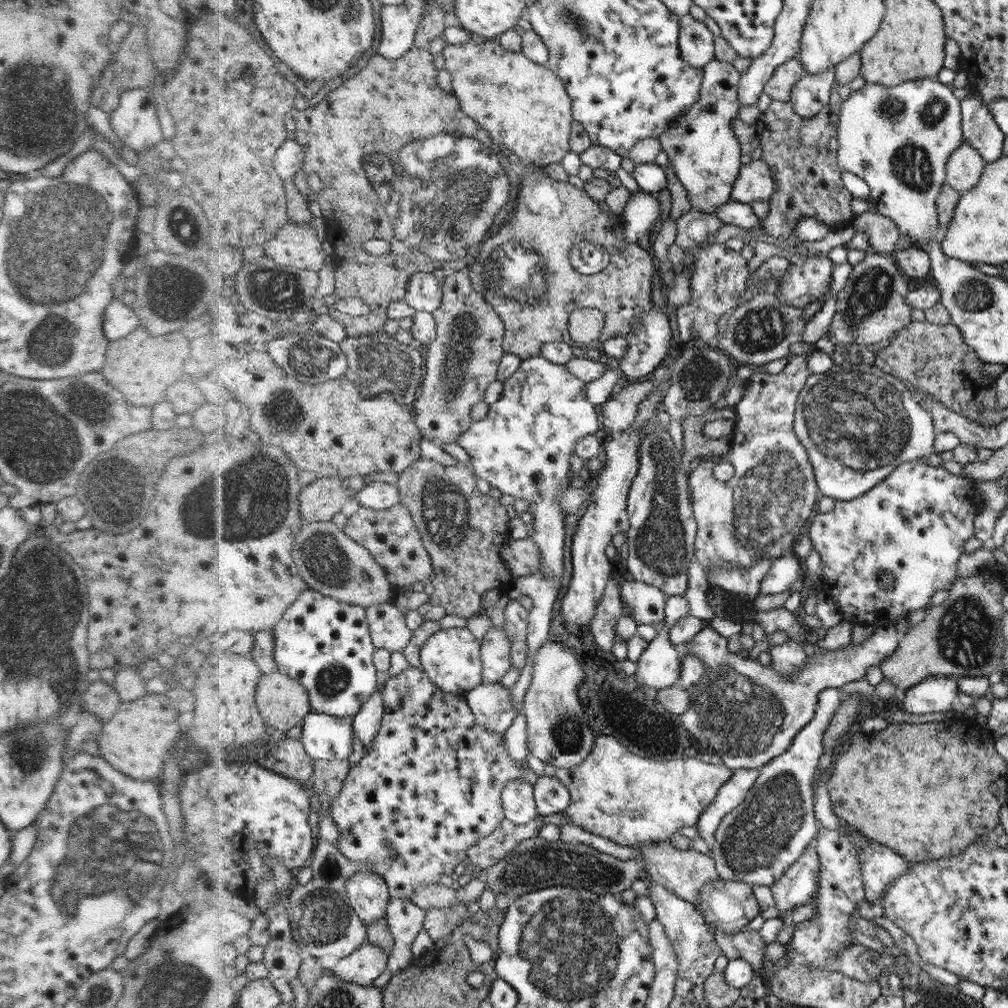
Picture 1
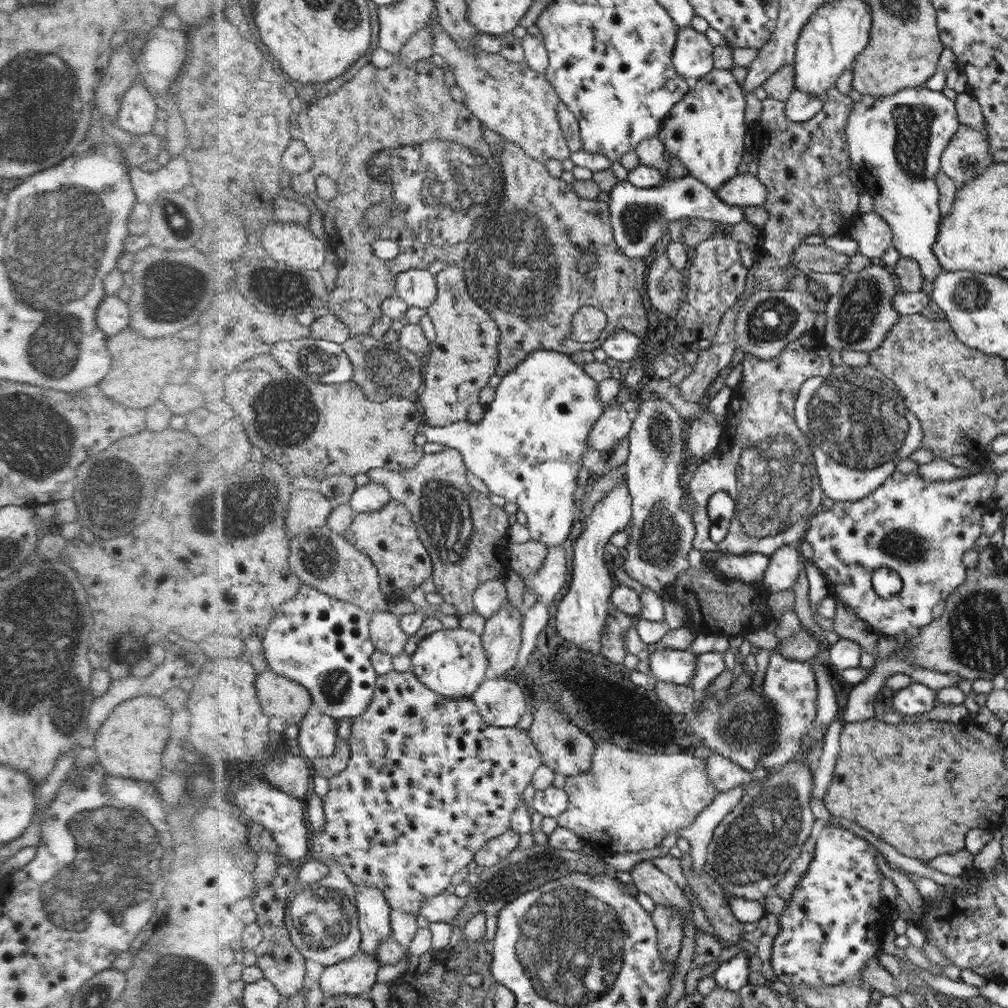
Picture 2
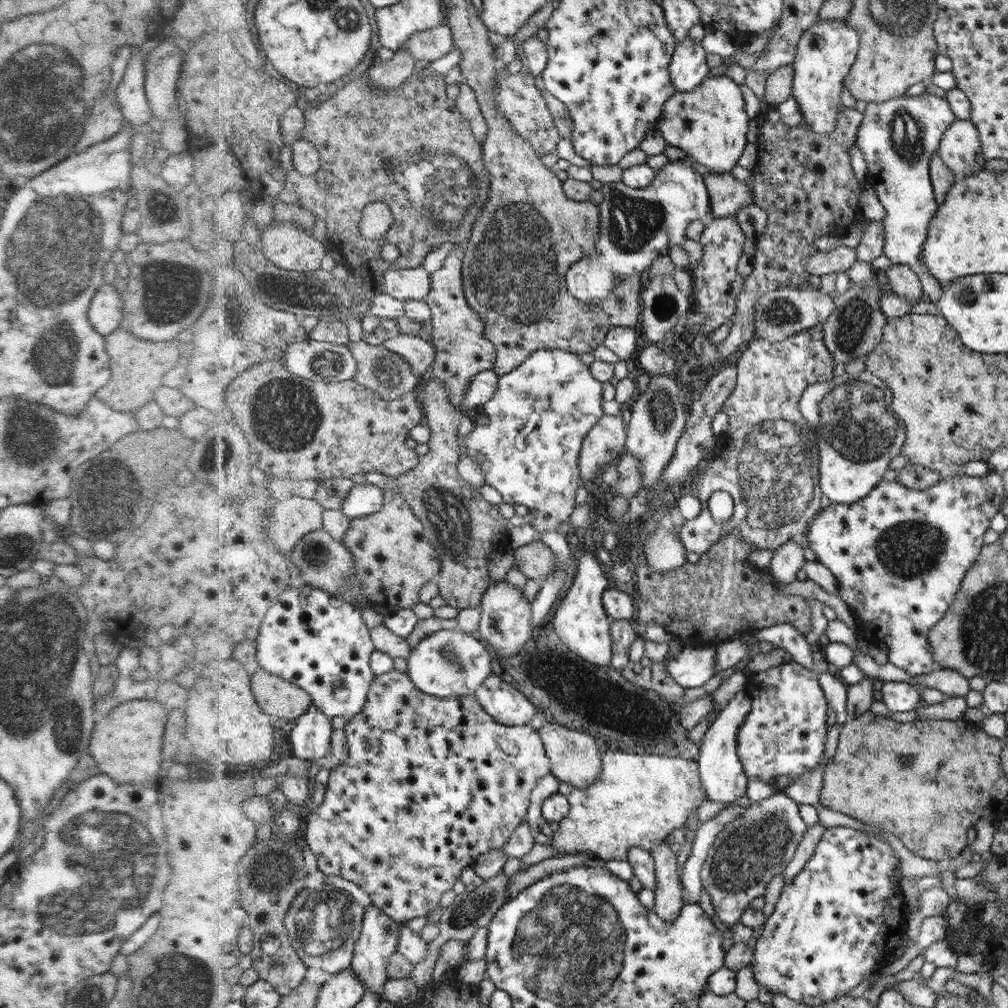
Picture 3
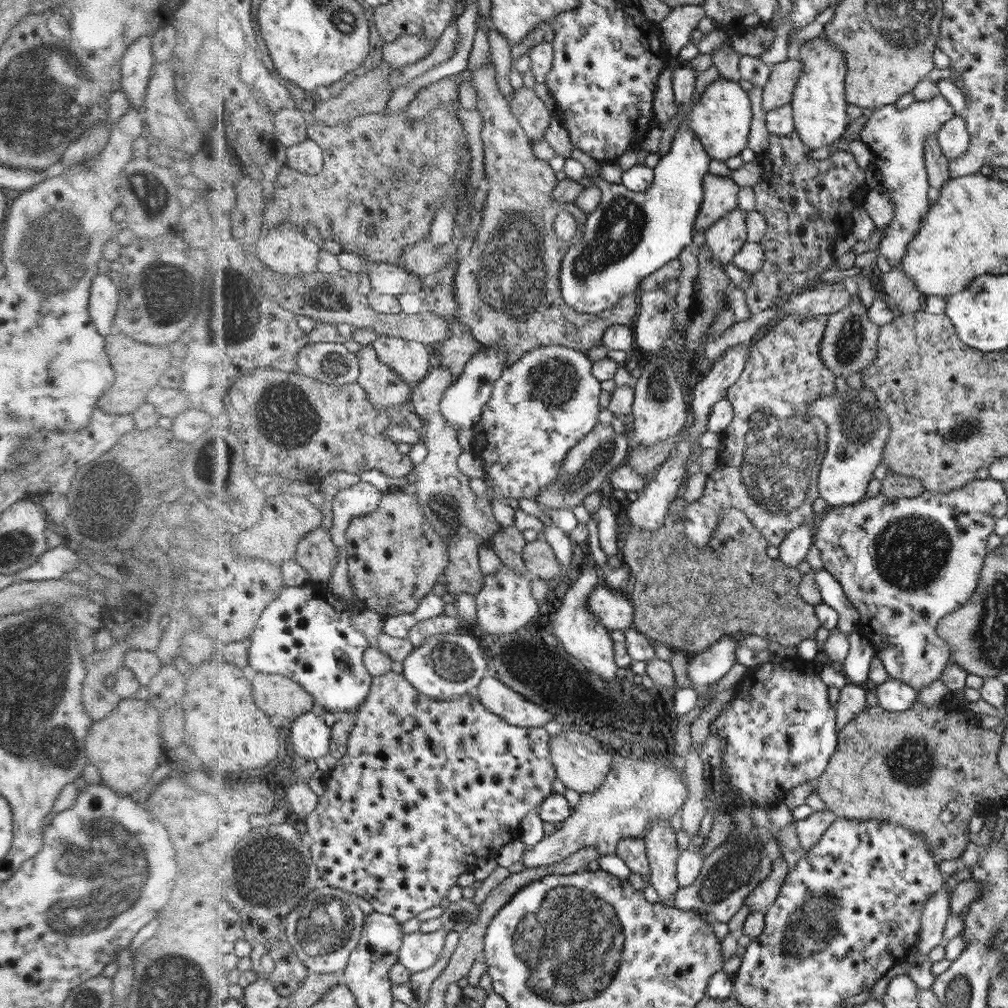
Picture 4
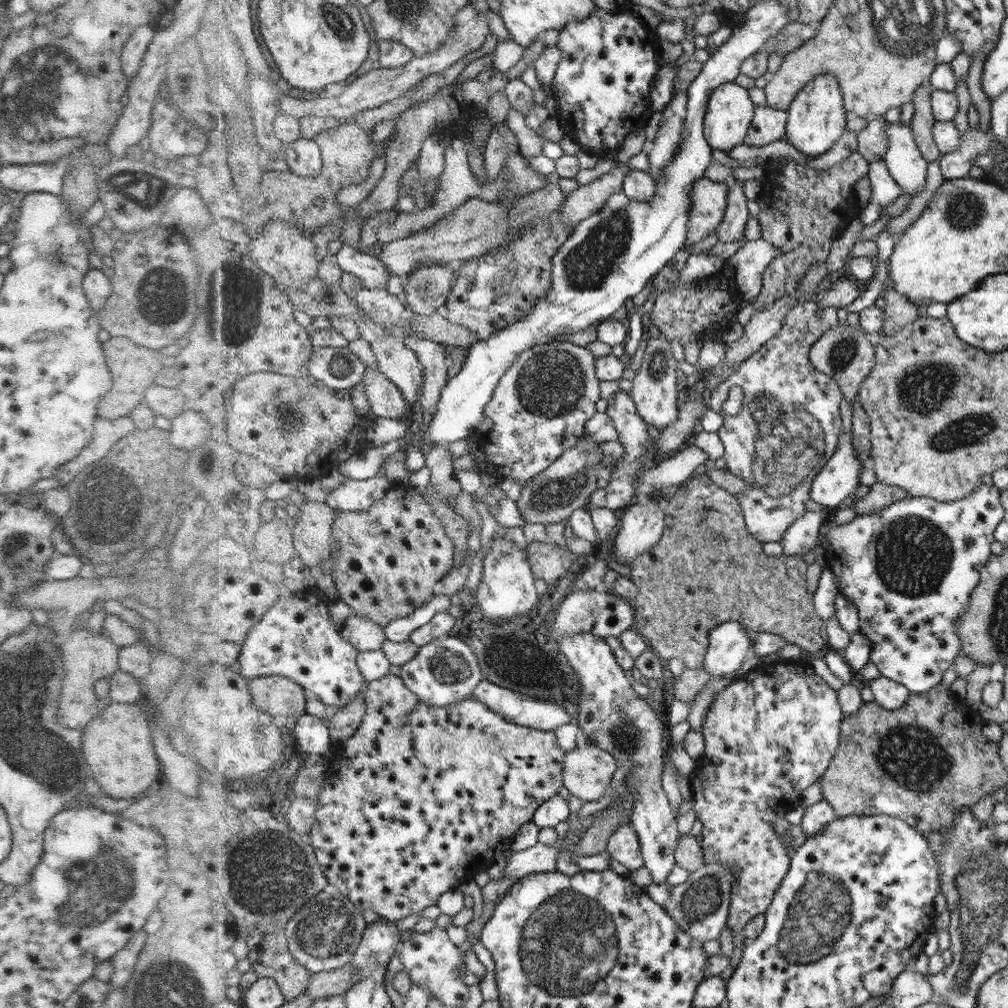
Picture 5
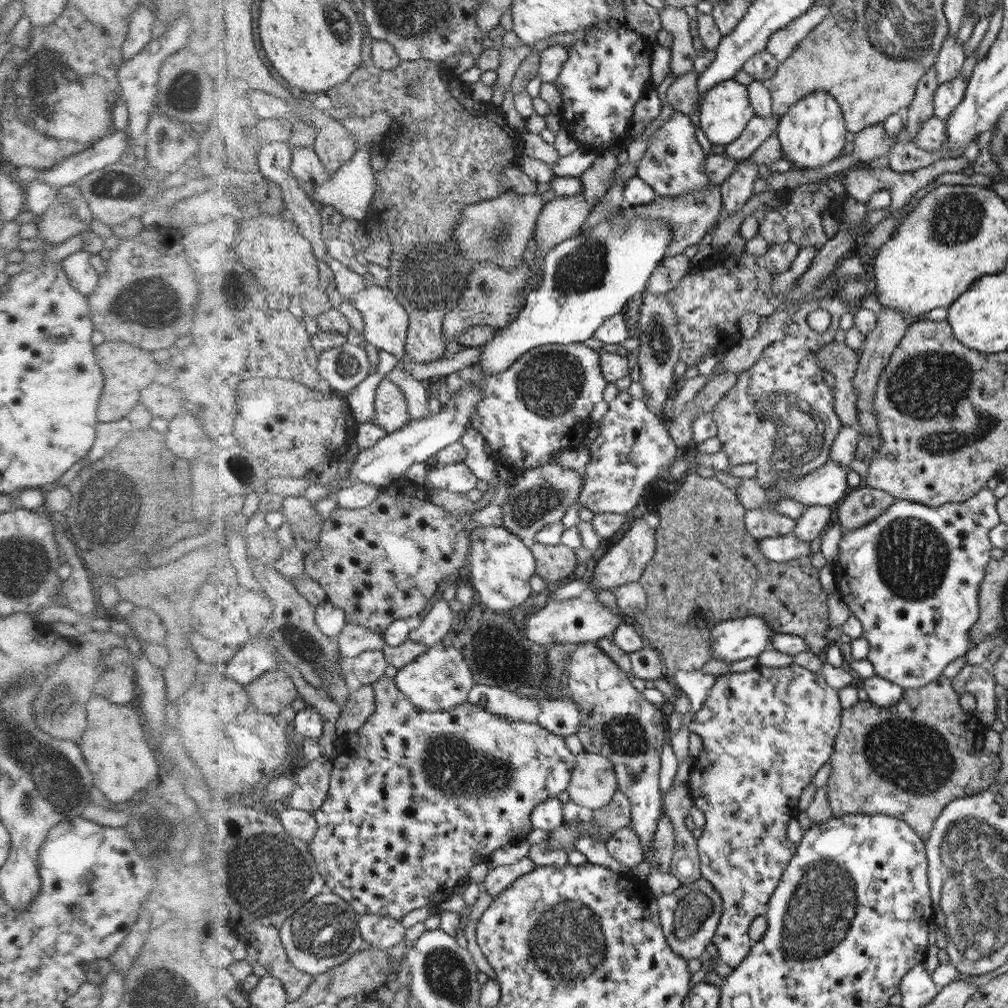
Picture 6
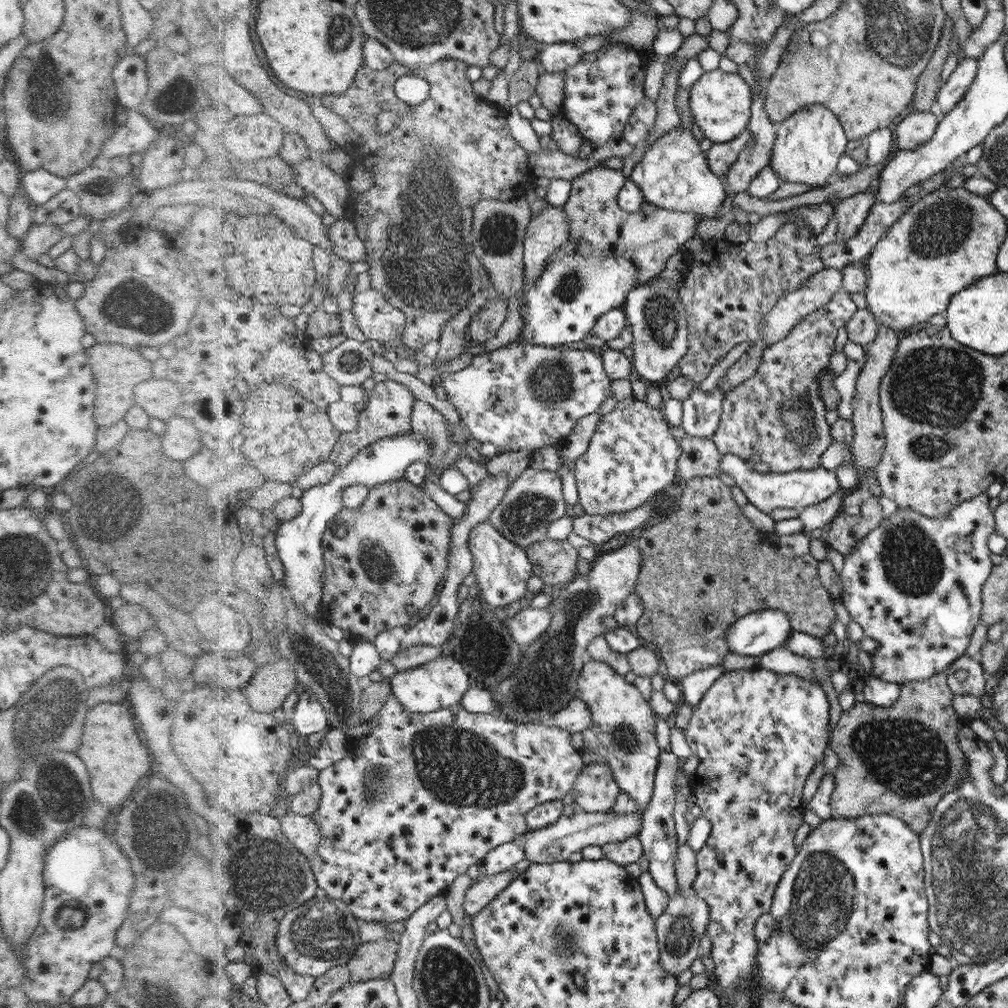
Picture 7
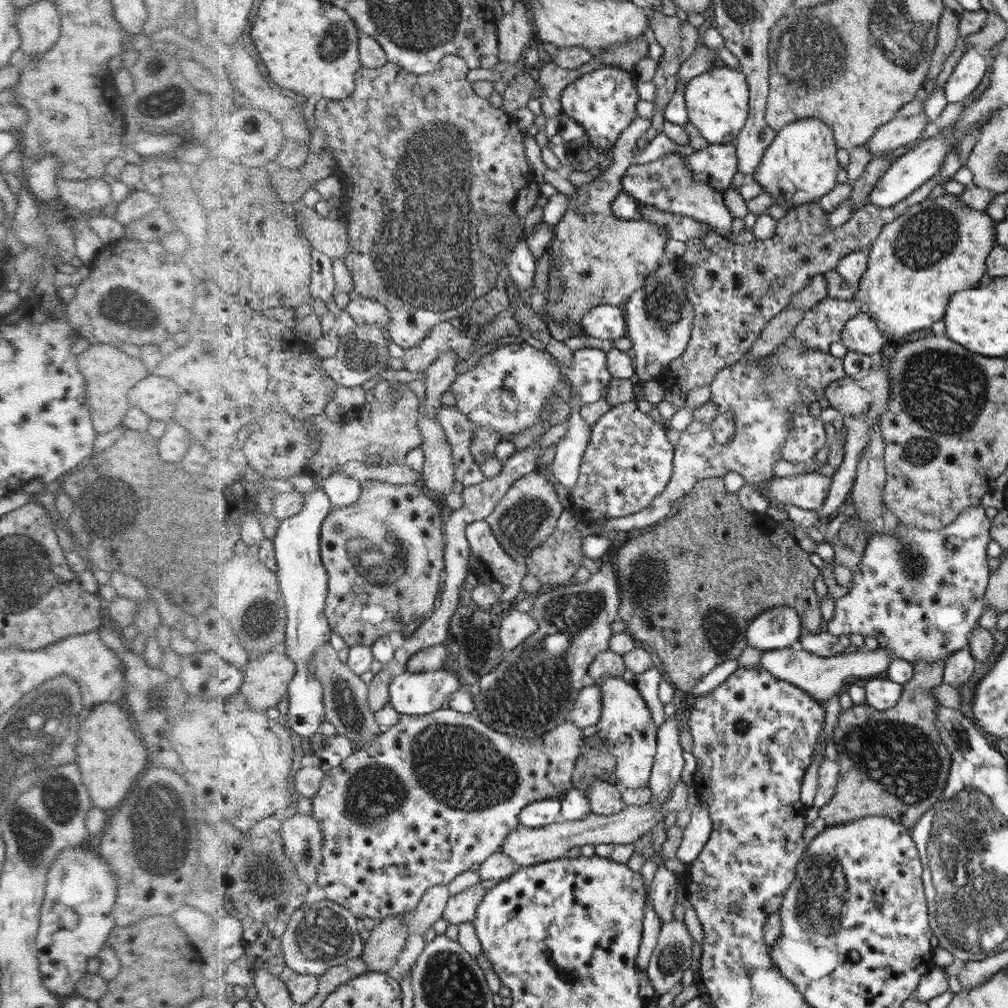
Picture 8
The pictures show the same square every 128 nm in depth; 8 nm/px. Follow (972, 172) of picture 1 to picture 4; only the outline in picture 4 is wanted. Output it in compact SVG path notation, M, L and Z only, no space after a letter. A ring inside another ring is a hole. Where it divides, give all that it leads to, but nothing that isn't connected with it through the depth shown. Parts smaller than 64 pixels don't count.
M951 118L941 126L941 132L937 134L943 155L949 160L963 157L967 153L970 135L966 131L964 118Z

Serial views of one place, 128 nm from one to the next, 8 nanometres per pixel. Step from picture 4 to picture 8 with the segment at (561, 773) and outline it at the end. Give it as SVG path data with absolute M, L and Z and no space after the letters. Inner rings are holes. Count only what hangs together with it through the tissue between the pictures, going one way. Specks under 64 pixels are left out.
M597 778L584 792L589 798L590 810L593 814L609 816L618 814L627 804L622 795L622 788L605 779Z

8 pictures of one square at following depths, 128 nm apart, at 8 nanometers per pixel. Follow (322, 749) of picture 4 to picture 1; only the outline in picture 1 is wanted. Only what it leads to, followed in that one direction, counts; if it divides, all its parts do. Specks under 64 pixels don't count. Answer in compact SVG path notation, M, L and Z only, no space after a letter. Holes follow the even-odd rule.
M312 712L305 718L301 739L315 761L350 758L354 752L355 717Z

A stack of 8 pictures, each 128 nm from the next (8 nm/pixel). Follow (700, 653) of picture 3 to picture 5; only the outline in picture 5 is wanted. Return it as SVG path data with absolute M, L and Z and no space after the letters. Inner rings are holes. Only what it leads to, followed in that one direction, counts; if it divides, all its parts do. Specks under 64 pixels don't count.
M740 620L715 626L709 632L709 647L702 668L712 677L733 673L753 649L753 639L753 634L744 628Z

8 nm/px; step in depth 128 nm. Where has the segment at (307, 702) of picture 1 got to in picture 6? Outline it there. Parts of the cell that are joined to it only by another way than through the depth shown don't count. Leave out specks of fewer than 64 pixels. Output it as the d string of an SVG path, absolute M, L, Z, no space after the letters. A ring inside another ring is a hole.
M283 670L266 672L257 681L246 686L252 702L260 711L276 716L298 698L294 680Z

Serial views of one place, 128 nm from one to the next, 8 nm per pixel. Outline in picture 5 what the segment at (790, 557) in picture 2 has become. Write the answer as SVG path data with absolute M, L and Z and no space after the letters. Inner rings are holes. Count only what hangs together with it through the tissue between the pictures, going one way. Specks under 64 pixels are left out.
M825 510L806 511L806 514L797 518L782 537L783 554L804 556L814 549L816 541L821 539L820 528L824 527L825 520Z

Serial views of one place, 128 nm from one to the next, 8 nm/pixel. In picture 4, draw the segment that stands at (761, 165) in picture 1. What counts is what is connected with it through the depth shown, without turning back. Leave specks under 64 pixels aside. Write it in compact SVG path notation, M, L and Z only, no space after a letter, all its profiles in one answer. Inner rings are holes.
M705 174L704 198L697 214L697 230L704 230L720 221L726 213L738 208L740 186L732 178Z

